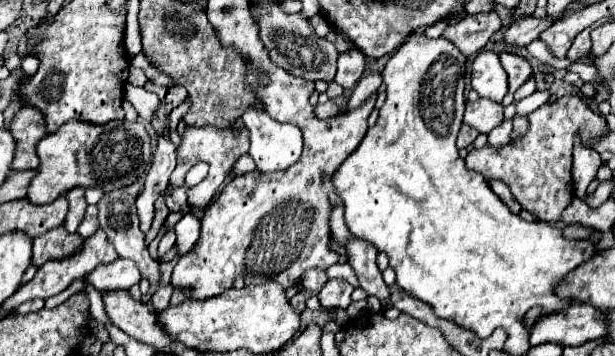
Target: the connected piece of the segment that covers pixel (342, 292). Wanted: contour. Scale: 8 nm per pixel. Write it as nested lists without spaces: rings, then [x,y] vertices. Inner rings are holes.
[[[332,279],[326,281],[326,285],[322,287],[322,291],[318,293],[320,303],[324,309],[332,309],[332,307],[348,307],[350,305],[350,295],[352,295],[354,287],[342,279]]]

